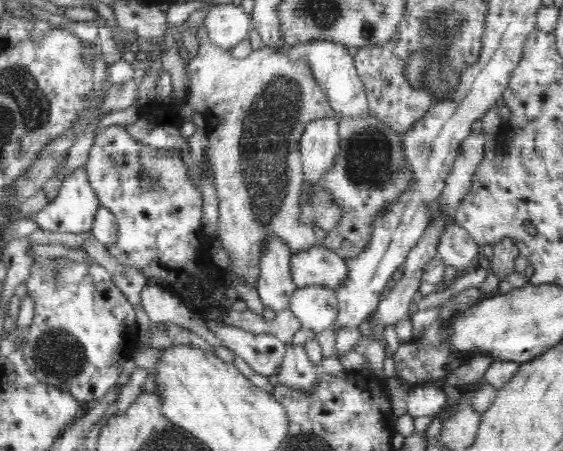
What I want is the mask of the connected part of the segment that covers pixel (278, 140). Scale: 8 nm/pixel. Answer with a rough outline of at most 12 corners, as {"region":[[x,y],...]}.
{"region":[[198,28],[204,118],[227,271],[256,288],[299,221],[307,124],[337,114],[305,59],[238,59]]}

